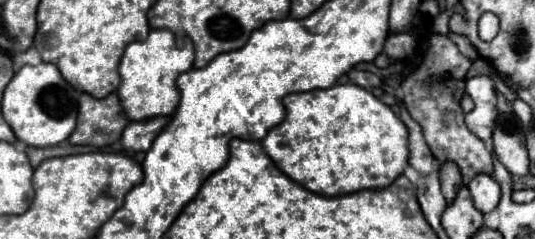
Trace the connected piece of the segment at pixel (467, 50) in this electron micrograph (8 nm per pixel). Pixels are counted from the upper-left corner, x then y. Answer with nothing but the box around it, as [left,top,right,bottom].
[449,34,479,62]

